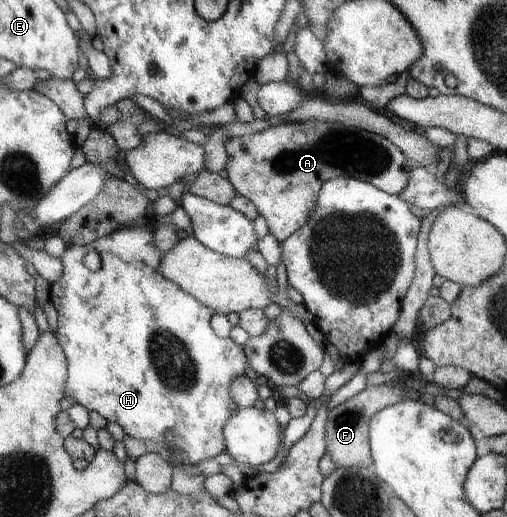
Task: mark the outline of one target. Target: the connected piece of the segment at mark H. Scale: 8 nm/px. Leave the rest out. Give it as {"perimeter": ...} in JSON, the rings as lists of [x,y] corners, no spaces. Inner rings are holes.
{"perimeter":[[[124,226],[122,228],[118,228],[116,230],[113,230],[111,233],[105,234],[104,236],[101,236],[100,238],[97,238],[94,240],[94,242],[90,242],[90,244],[83,244],[82,246],[78,245],[72,245],[67,246],[66,250],[62,253],[62,256],[59,258],[62,263],[62,274],[60,274],[60,278],[58,280],[55,280],[53,283],[49,285],[49,300],[52,302],[56,312],[57,312],[57,329],[54,332],[56,335],[56,340],[58,341],[58,344],[62,347],[62,350],[64,352],[64,356],[67,362],[67,377],[64,383],[64,395],[68,396],[68,398],[72,398],[74,403],[81,404],[86,408],[87,411],[94,410],[94,412],[98,412],[102,418],[105,418],[107,421],[114,421],[118,426],[120,426],[123,430],[123,434],[126,434],[126,436],[132,436],[132,438],[138,438],[138,440],[152,440],[152,442],[159,442],[160,446],[167,449],[167,452],[170,452],[173,456],[173,450],[171,448],[174,448],[177,456],[177,453],[180,452],[180,454],[183,454],[182,458],[188,459],[188,462],[190,462],[192,465],[194,463],[198,463],[202,460],[206,460],[208,458],[212,459],[213,456],[216,456],[218,453],[224,451],[224,436],[222,436],[222,426],[226,424],[226,420],[230,418],[230,414],[234,414],[236,410],[238,410],[239,406],[236,405],[234,408],[232,408],[232,399],[230,396],[228,396],[228,384],[230,383],[230,380],[232,378],[236,378],[236,376],[240,376],[240,374],[244,375],[244,370],[246,370],[246,356],[244,356],[244,349],[242,346],[238,346],[238,344],[235,344],[230,337],[222,338],[218,337],[210,327],[210,316],[214,313],[210,308],[206,308],[204,304],[200,304],[194,296],[190,296],[188,292],[184,292],[178,284],[174,284],[174,282],[170,282],[170,280],[166,280],[162,274],[160,274],[160,260],[162,260],[163,253],[156,248],[154,244],[152,244],[152,231],[150,230],[144,230],[144,228],[136,227],[136,226]],[[96,250],[98,253],[98,256],[101,260],[101,266],[96,271],[91,271],[88,268],[84,267],[84,264],[82,263],[82,258],[84,254],[86,254],[88,251]],[[175,431],[177,436],[174,438],[171,433]]]}

